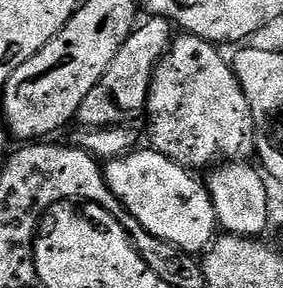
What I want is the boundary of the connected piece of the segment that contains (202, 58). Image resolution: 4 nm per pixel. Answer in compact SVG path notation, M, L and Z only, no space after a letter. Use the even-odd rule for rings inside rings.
M176 35L167 53L155 67L151 79L145 113L145 125L147 124L147 132L151 135L150 147L188 170L210 169L220 162L247 162L256 155L251 104L241 90L232 61L228 57L226 60L219 52L222 51L216 45L202 40L200 36Z

